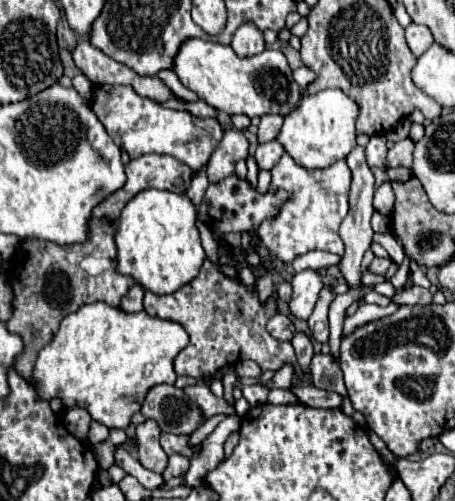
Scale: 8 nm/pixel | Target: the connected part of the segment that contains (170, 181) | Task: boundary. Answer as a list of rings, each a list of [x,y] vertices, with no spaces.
[[[150,153],[150,155],[142,155],[142,157],[138,157],[138,159],[132,159],[132,161],[126,165],[126,175],[128,175],[126,185],[124,185],[122,189],[118,189],[118,193],[112,193],[106,201],[102,201],[102,205],[98,205],[98,209],[94,209],[92,217],[106,217],[110,223],[114,223],[114,221],[120,217],[124,205],[126,205],[134,195],[138,195],[140,191],[150,189],[150,187],[154,187],[154,189],[166,189],[166,191],[172,191],[172,193],[184,193],[184,191],[190,187],[190,181],[192,181],[194,171],[192,171],[186,163],[182,163],[182,161],[178,161],[178,159],[170,157],[170,155]]]

